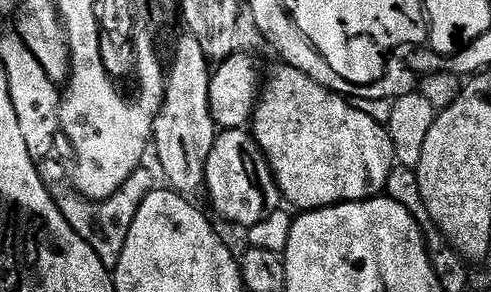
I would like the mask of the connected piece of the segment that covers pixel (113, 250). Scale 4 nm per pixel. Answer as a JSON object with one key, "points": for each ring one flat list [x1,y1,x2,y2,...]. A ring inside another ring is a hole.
{"points":[[142,164,134,169,130,176,127,176,127,180,111,195,95,199,84,198,78,194,76,189,68,184,69,176,66,171,65,173,41,171,40,179,51,192,52,199,55,200,57,207,63,212,63,218,67,220,67,224,71,225,71,228,74,228,75,232,87,241,87,244,90,244,95,251,95,256,99,257,99,260,102,260,103,264,110,268,118,262,127,231,134,219,137,207,143,200,143,196,156,187,155,176,147,166]]}

